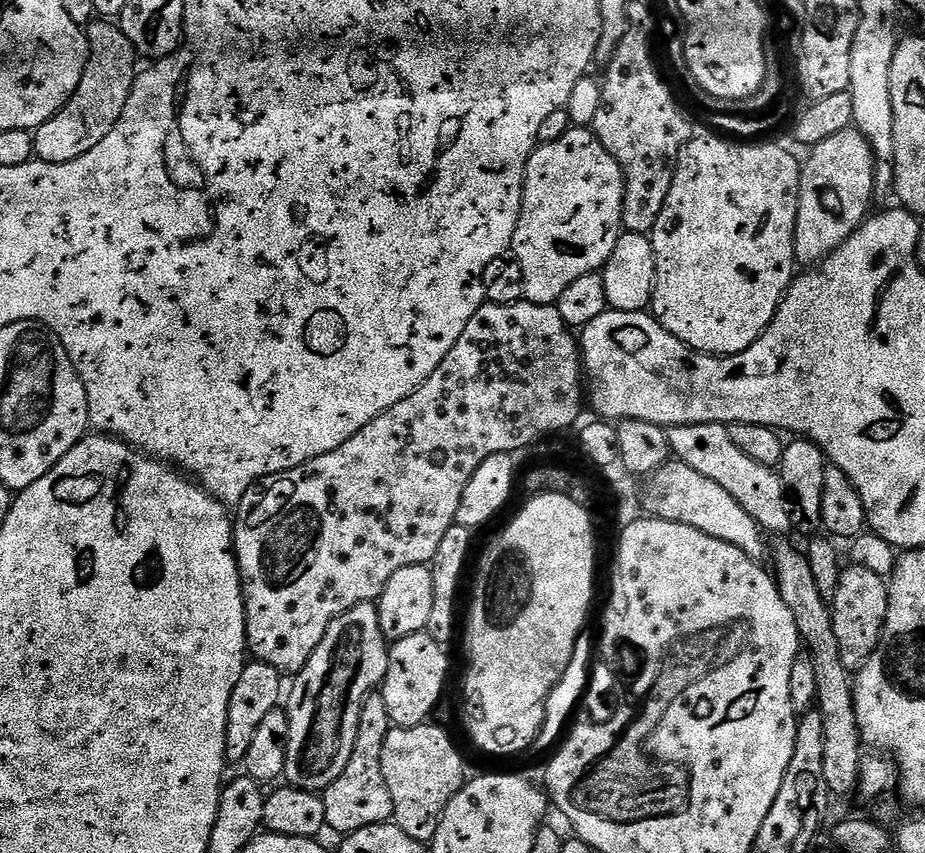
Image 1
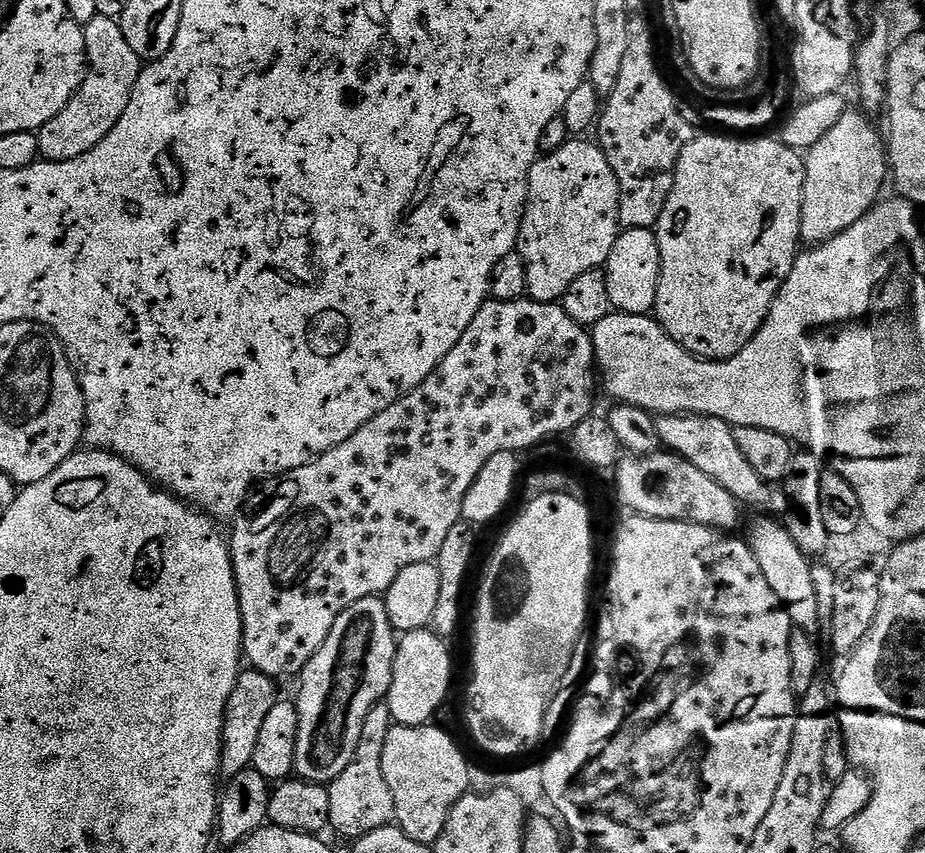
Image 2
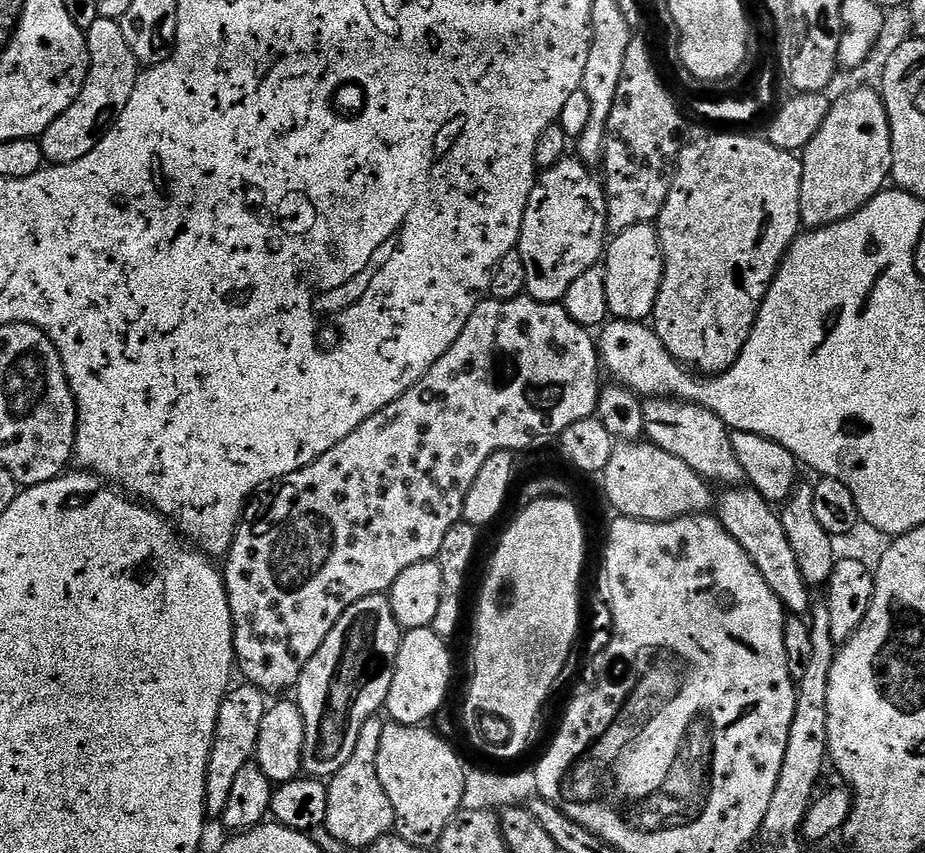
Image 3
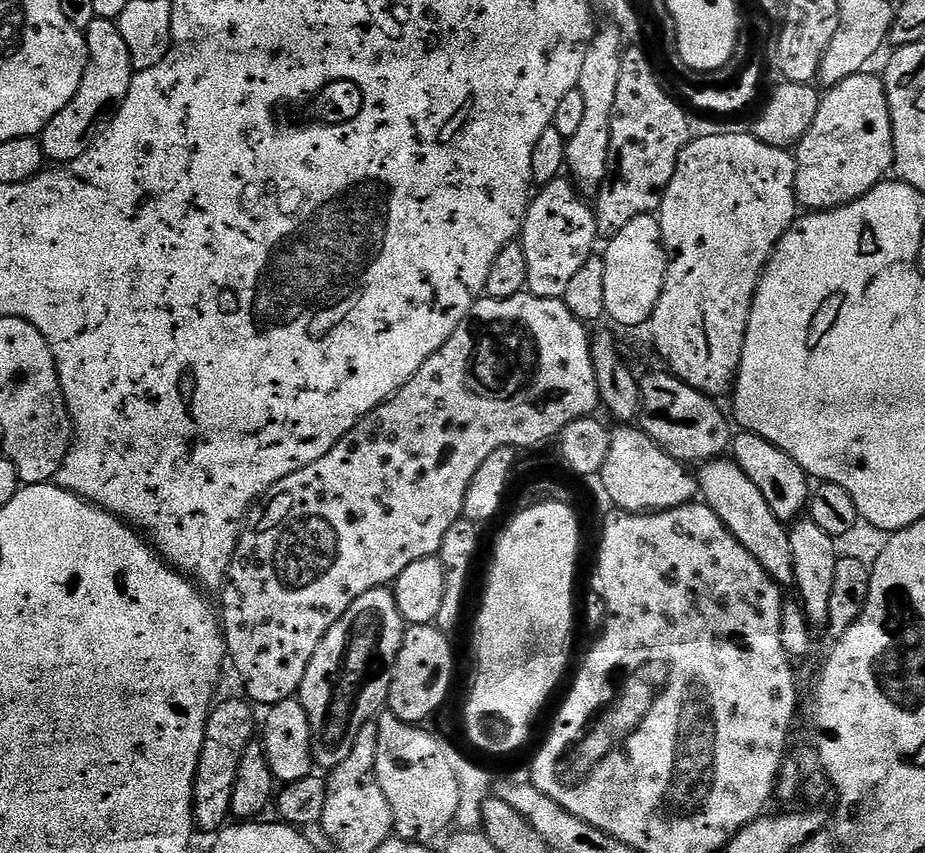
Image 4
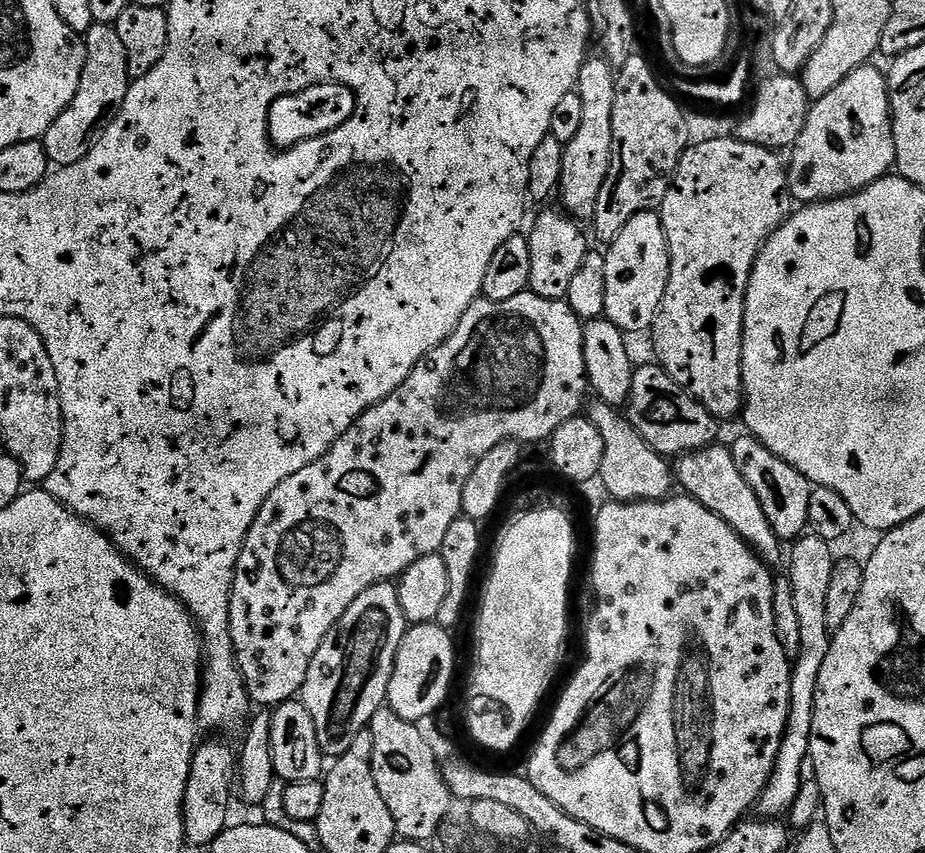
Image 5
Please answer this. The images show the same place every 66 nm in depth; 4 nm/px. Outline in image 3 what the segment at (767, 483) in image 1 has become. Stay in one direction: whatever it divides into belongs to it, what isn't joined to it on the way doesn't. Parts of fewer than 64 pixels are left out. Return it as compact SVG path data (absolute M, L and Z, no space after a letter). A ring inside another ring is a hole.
M657 396L644 400L644 436L657 444L666 454L682 458L690 470L709 482L724 484L720 486L740 486L745 483L744 471L734 454L732 432L710 410L692 404L687 400L677 400L671 396Z

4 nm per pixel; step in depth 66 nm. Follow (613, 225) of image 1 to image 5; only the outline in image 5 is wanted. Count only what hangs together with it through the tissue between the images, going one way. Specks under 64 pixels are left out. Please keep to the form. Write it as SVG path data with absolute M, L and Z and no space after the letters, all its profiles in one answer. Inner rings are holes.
M563 211L544 212L536 220L532 232L527 233L530 246L530 282L529 289L536 296L547 300L562 300L567 297L570 290L570 282L578 266L582 266L582 258L590 250L590 244L584 237L584 232L573 217Z

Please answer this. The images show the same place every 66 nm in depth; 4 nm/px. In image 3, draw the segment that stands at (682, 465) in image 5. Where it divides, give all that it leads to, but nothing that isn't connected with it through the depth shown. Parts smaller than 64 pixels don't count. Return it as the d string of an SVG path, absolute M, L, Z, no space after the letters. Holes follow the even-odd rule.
M732 486L721 491L718 496L718 519L720 525L729 532L750 554L750 562L758 566L762 578L766 578L766 586L778 594L778 598L784 603L785 609L792 614L804 614L809 611L810 589L802 578L802 570L798 570L798 562L794 559L794 549L790 546L790 538L786 538L786 530L782 530L782 522L777 509L762 498L751 486Z

